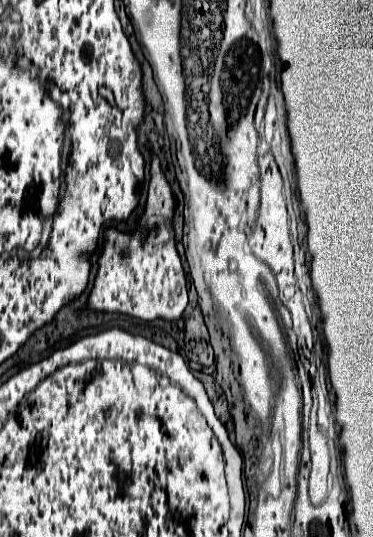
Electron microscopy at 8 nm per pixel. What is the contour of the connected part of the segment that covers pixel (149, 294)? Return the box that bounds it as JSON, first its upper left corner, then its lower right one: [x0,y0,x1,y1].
[89,191,189,321]

